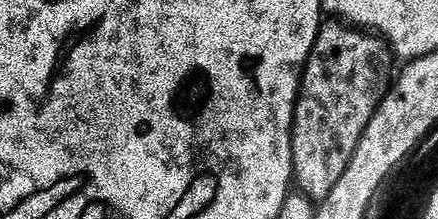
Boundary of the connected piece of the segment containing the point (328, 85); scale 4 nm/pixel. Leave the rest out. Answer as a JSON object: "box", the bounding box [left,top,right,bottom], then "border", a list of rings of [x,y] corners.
{"box":[292,19,394,203],"border":[[[328,19],[321,24],[320,34],[308,56],[308,64],[298,81],[296,114],[292,116],[292,172],[294,185],[313,202],[320,203],[331,195],[344,177],[347,165],[366,131],[371,117],[390,88],[394,54],[387,41],[379,35],[361,31],[340,19]]]}

